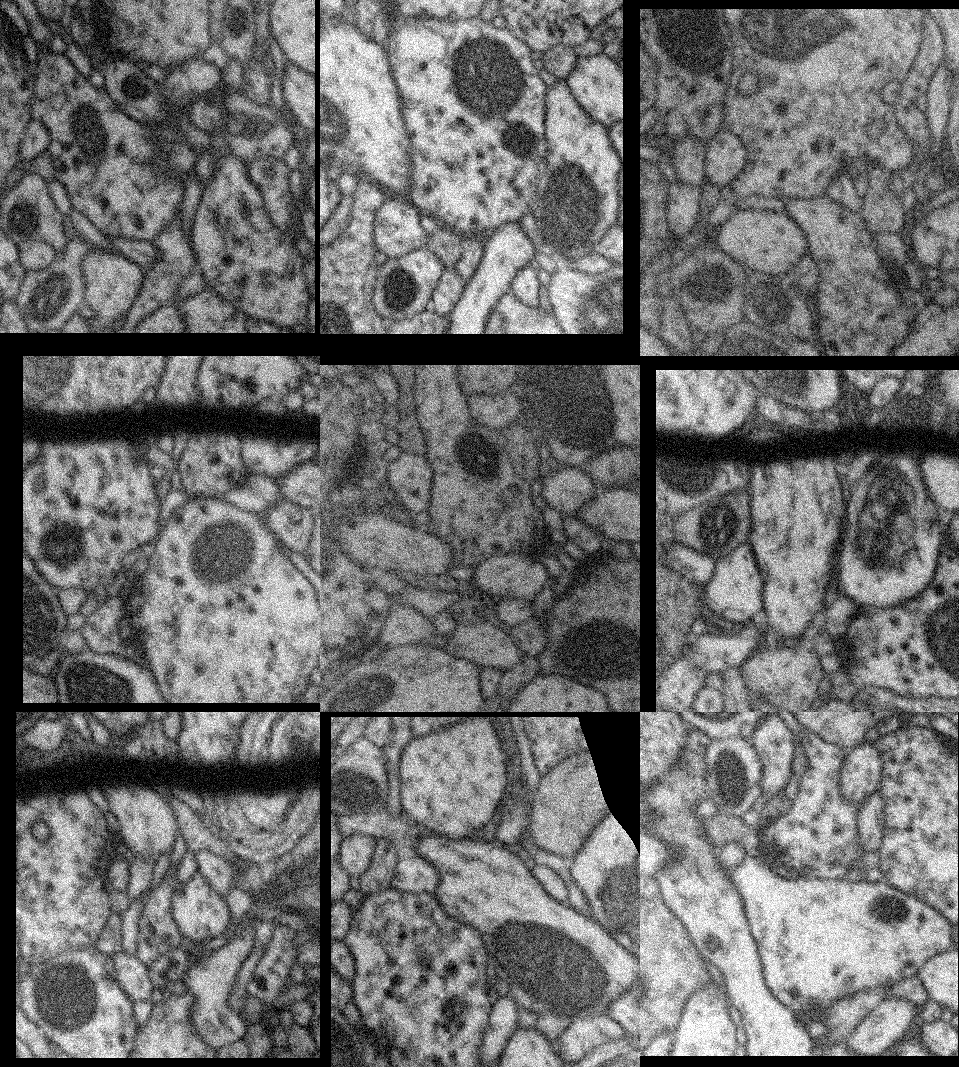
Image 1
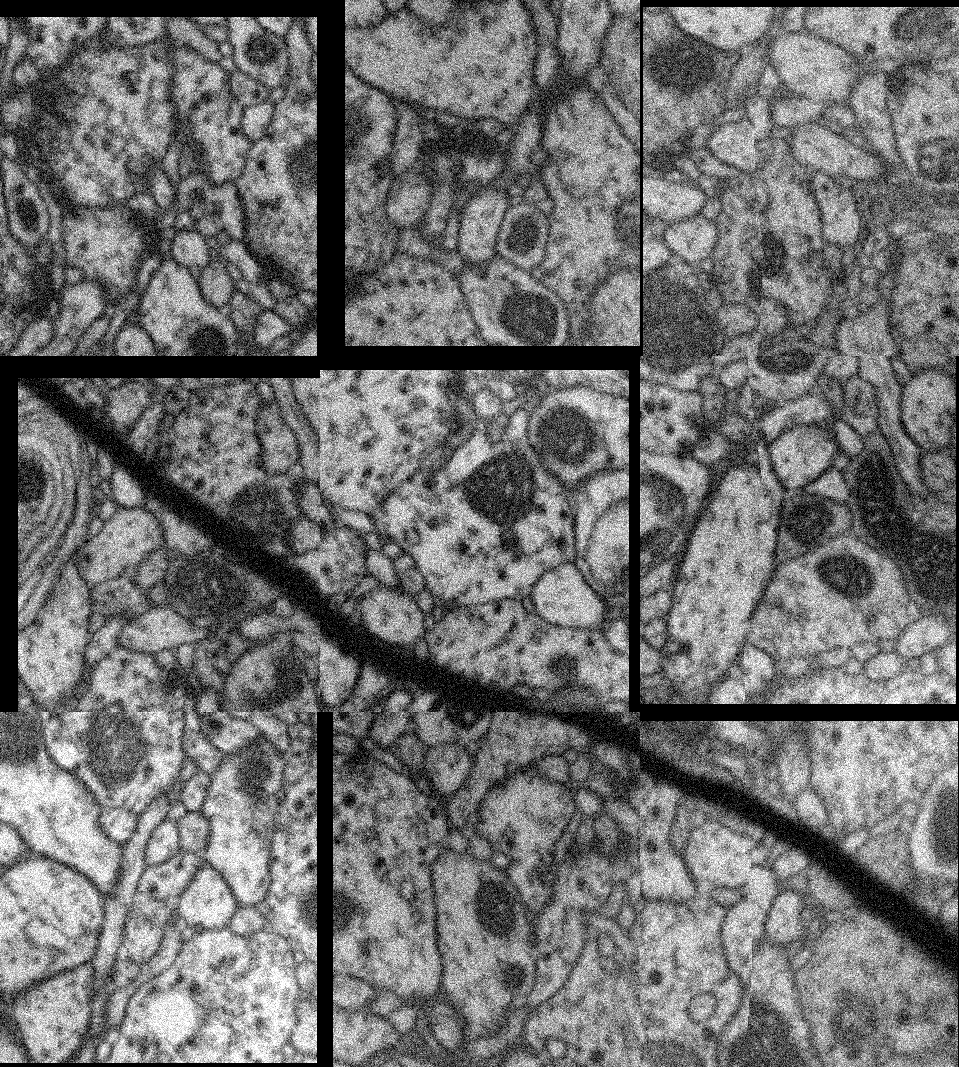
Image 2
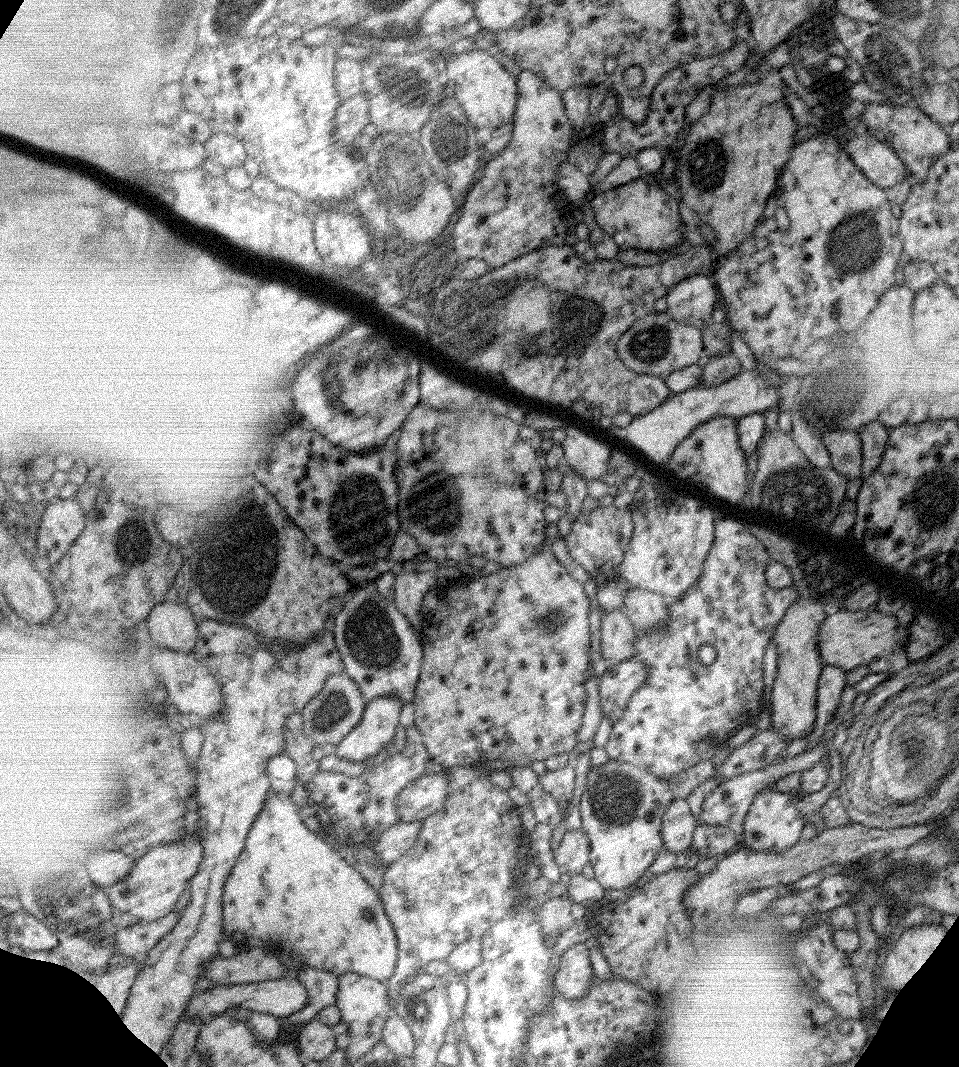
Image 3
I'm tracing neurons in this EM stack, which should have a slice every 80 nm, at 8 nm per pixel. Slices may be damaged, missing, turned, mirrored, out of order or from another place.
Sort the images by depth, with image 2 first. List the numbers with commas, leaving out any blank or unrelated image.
2, 3, 1

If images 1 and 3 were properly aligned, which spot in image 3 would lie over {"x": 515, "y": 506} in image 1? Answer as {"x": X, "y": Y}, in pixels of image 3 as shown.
{"x": 125, "y": 615}

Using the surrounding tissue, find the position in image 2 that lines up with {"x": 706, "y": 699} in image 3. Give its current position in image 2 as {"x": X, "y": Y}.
{"x": 192, "y": 484}

